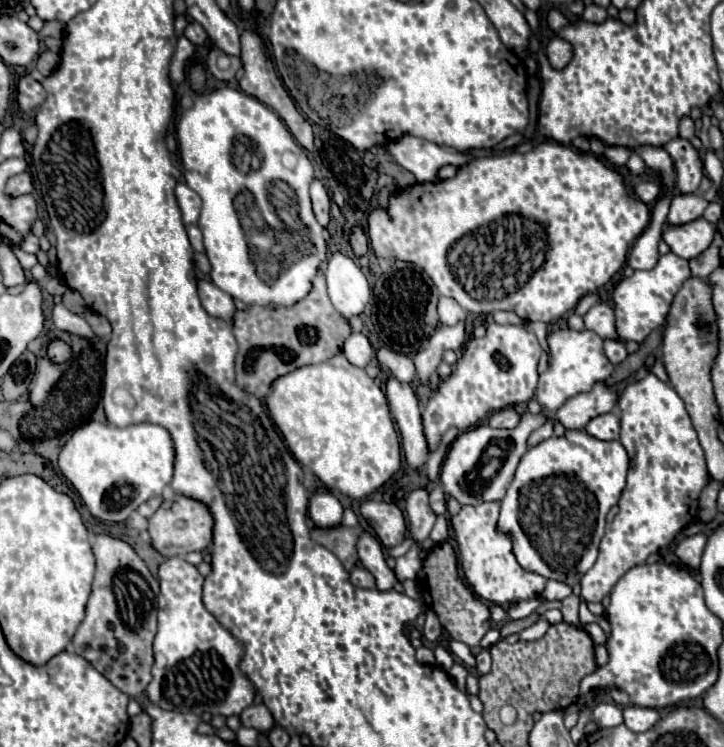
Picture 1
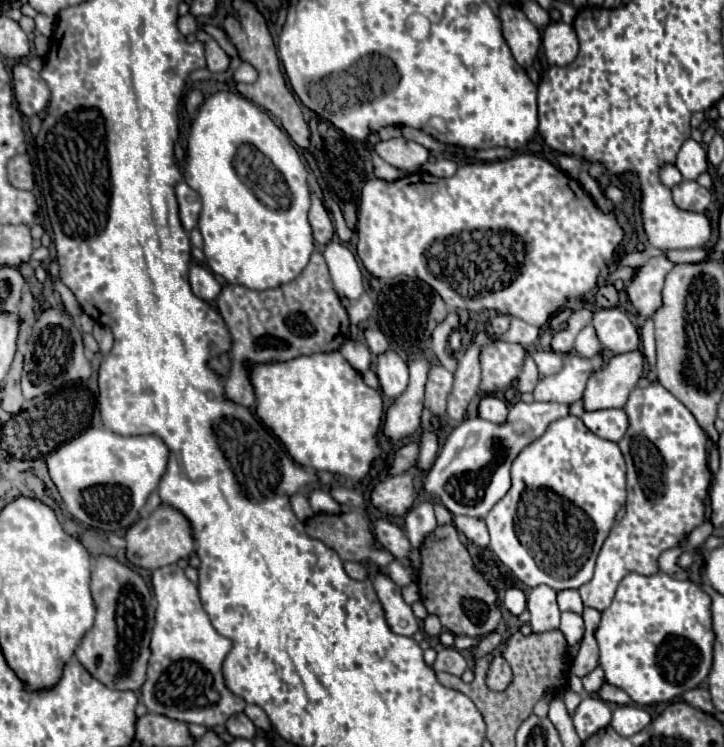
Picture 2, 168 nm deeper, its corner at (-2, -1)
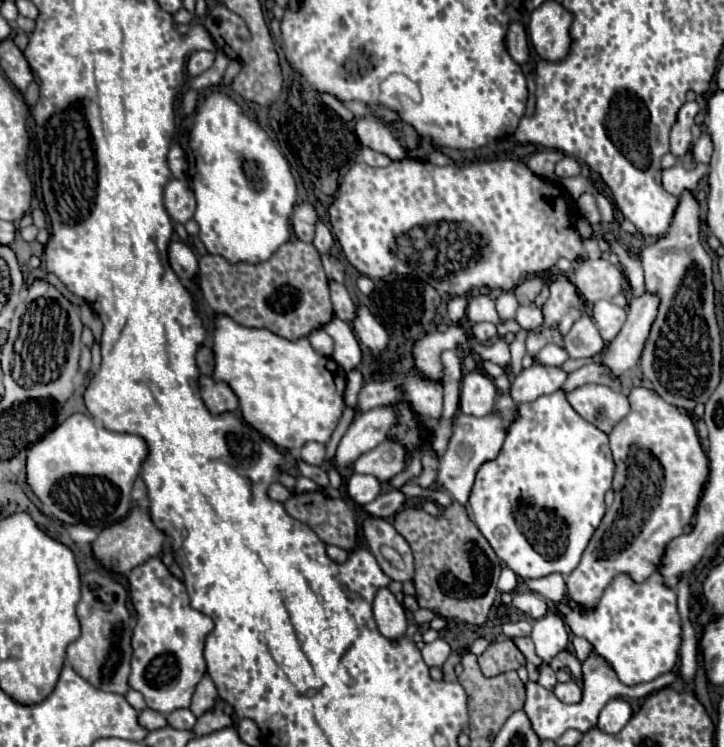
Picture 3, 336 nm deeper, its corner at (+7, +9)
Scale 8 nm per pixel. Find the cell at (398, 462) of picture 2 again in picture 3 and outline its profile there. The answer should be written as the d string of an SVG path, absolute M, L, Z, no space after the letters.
M382 442L374 450L362 454L354 462L354 472L356 474L370 474L378 478L378 482L388 482L392 476L404 470L404 456L406 450L398 442Z

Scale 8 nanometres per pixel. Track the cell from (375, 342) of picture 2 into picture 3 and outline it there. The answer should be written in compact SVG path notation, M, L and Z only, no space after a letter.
M330 280L328 286L330 286L330 300L332 300L332 306L334 306L334 316L344 320L344 322L352 322L356 304L350 300L344 284Z

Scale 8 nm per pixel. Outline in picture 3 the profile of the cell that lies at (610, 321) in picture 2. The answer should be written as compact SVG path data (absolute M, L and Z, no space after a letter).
M600 300L592 306L592 316L604 342L612 342L612 338L616 338L622 324L626 322L626 310L606 300Z

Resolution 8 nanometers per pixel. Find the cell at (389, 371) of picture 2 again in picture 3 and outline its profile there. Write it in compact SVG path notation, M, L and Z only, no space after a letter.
M364 304L356 306L356 322L352 322L352 328L356 338L370 350L374 350L376 356L380 354L380 350L388 346L386 330L380 326L380 322L370 314L370 310Z

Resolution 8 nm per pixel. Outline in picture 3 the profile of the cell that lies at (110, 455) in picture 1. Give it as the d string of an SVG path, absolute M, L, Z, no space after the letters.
M72 414L28 448L26 482L40 500L42 514L64 524L82 522L102 530L130 512L130 490L146 454L148 448L140 436L110 432L94 426L86 414Z

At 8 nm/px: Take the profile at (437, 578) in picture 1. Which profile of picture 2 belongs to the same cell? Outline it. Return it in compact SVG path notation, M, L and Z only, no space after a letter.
M437 526L421 546L419 594L429 614L439 616L441 624L455 636L483 638L501 622L501 608L495 588L475 570L467 548L461 544L455 526Z

